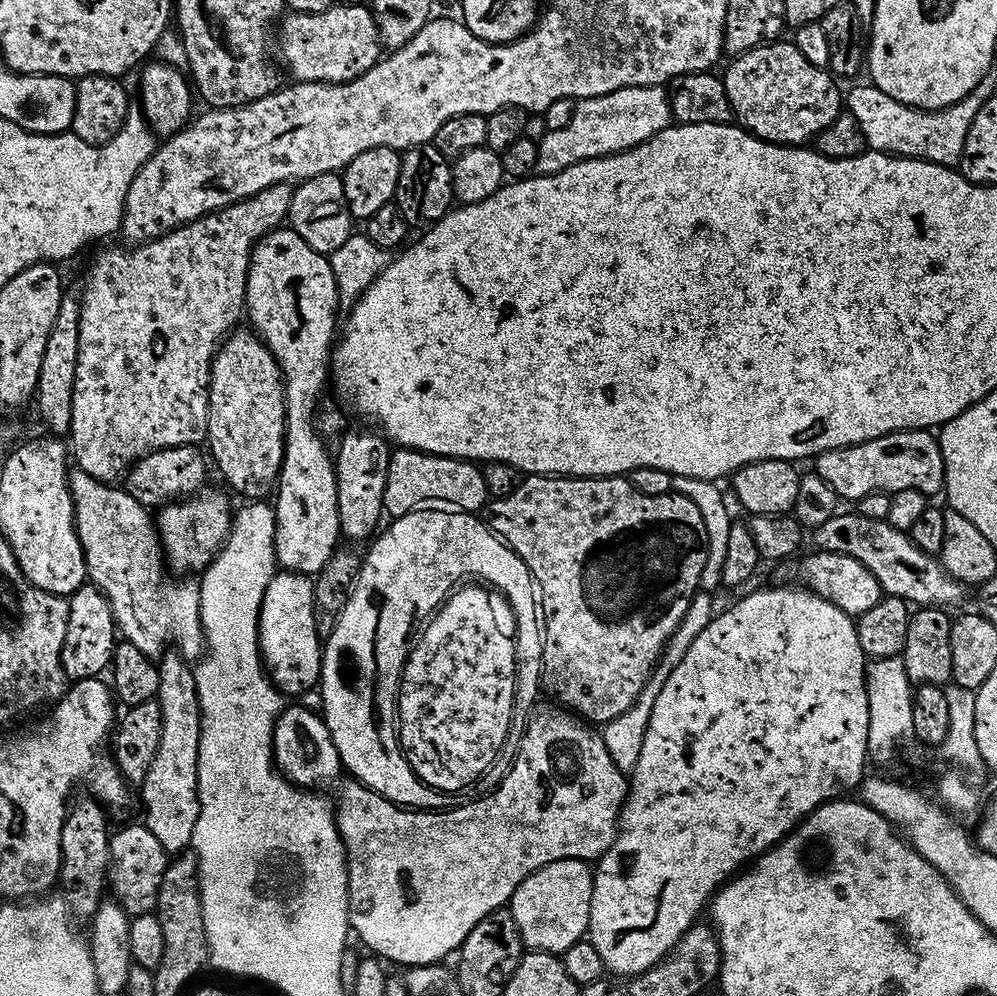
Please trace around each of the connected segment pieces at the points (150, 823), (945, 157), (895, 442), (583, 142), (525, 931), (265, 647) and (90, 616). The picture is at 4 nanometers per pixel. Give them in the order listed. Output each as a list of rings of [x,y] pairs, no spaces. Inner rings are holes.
[[[168,650],[159,661],[160,669],[160,695],[159,703],[162,705],[165,725],[171,726],[165,731],[160,740],[160,753],[152,763],[151,770],[142,785],[144,791],[144,812],[148,815],[146,827],[152,831],[154,838],[164,847],[165,853],[179,854],[192,848],[194,830],[198,826],[200,813],[200,783],[198,782],[198,750],[200,749],[200,704],[196,692],[196,672],[193,665],[185,660],[178,651]]]
[[[875,86],[856,88],[846,96],[846,108],[858,118],[868,148],[873,152],[887,152],[909,160],[928,160],[943,168],[955,169],[959,160],[965,159],[964,147],[970,134],[972,120],[979,112],[981,97],[968,96],[943,110],[917,110],[915,107],[890,98]]]
[[[928,430],[894,432],[880,440],[867,440],[865,444],[853,444],[851,448],[835,448],[815,457],[815,475],[821,476],[841,501],[859,502],[871,492],[895,494],[902,490],[918,490],[929,498],[945,491],[944,453],[937,437]]]
[[[663,87],[623,88],[602,98],[590,98],[575,105],[570,122],[562,130],[554,130],[539,141],[540,153],[536,159],[536,172],[542,176],[557,176],[575,164],[597,160],[603,156],[616,156],[628,152],[657,136],[673,123],[672,102]]]
[[[563,860],[554,862],[542,870],[538,870],[514,894],[510,905],[512,917],[520,927],[520,936],[529,949],[538,952],[563,954],[574,945],[581,943],[589,935],[588,927],[592,921],[592,886],[594,872],[583,860]]]
[[[281,571],[266,590],[260,611],[260,651],[271,679],[287,695],[298,696],[319,685],[323,651],[317,608],[316,590],[307,576]]]
[[[95,586],[79,588],[76,595],[71,597],[70,603],[72,609],[67,647],[70,654],[64,657],[64,673],[72,682],[103,677],[109,671],[112,657],[116,655],[118,647],[118,629],[112,613],[112,604]]]

